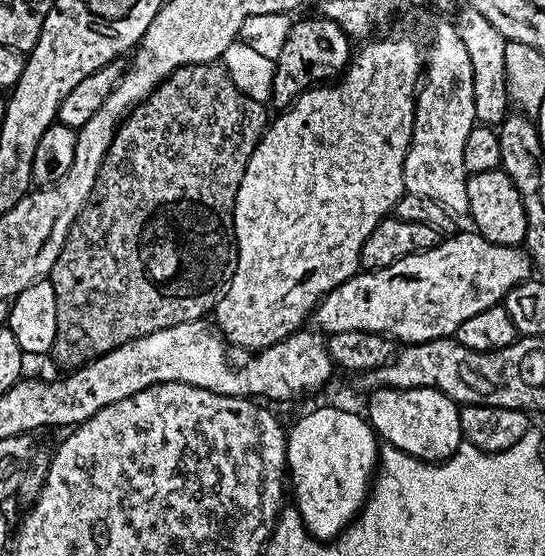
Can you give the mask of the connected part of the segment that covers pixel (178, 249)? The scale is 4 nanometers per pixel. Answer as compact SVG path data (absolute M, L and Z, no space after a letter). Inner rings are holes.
M215 62L189 64L178 68L142 103L126 113L124 119L114 129L112 146L108 146L104 154L90 201L82 207L76 222L70 227L68 238L60 250L60 258L56 258L48 277L52 290L56 294L56 338L52 349L52 357L54 356L56 363L63 364L66 370L81 368L86 361L93 360L95 356L102 356L122 344L127 344L129 340L147 336L161 328L176 326L180 322L201 320L218 303L236 270L238 261L238 246L234 243L236 194L240 190L244 170L258 148L263 132L266 131L268 115L266 116L265 107L267 108L267 105L263 101L245 96L236 86L236 82L232 82L225 64Z

